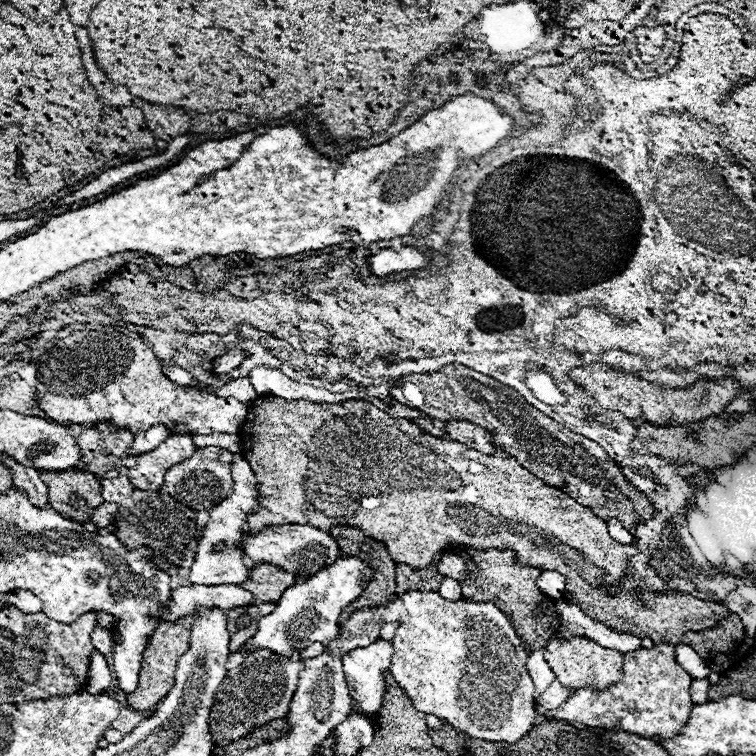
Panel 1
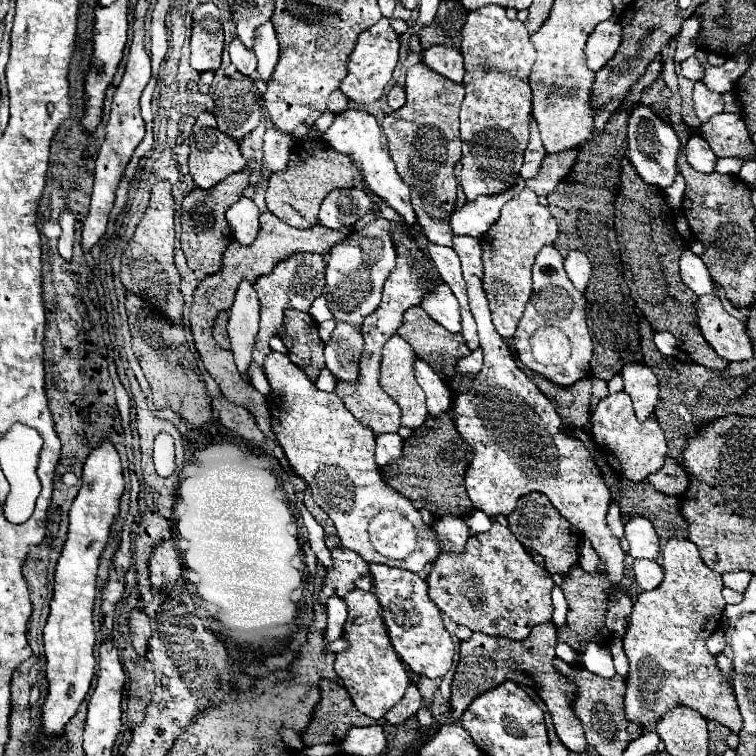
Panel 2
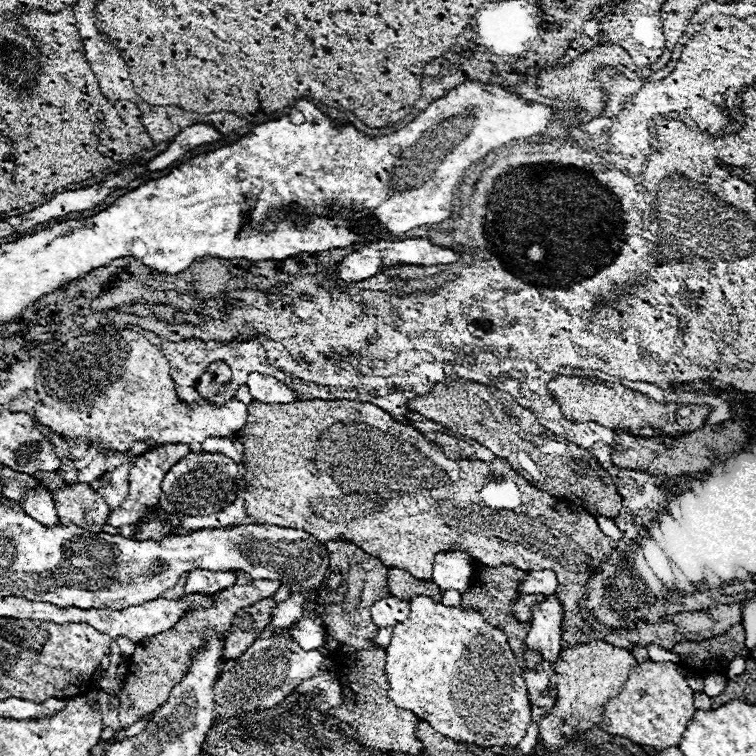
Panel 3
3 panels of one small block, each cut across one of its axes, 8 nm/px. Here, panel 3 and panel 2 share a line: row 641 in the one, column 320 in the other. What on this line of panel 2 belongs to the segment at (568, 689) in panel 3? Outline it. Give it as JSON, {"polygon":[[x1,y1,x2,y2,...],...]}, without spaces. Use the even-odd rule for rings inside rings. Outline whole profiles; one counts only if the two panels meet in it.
{"polygon":[[336,548,332,550,332,560,334,560,334,566,330,570,326,570,326,584,320,592,320,602,326,604,326,600,332,596,332,594,338,594,338,596,346,596,350,590,356,588,356,578,362,578,362,576,370,576,370,570,368,570,368,562,364,562,356,552,352,550,346,550,346,548]]}

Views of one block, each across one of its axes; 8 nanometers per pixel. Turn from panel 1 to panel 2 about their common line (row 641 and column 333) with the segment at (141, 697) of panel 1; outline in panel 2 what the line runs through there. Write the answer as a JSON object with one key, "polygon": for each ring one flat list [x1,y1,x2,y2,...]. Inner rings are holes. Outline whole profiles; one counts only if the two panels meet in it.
{"polygon":[[296,142,290,152,288,168,268,178,268,210,294,228,312,228,314,224,318,224,318,208,324,196,336,188,354,188,360,184,360,180,362,176,358,168,352,164,350,156,334,152,326,142,320,142,314,148,314,152,308,154,300,146,300,142]]}

